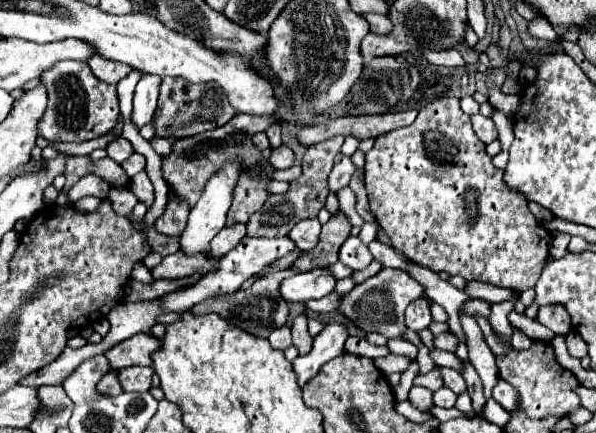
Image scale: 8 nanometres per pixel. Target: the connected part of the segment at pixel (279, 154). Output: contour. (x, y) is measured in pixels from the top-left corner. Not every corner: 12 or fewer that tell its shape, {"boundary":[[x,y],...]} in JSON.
{"boundary":[[281,145],[271,153],[269,163],[275,169],[295,165],[295,153]]}

